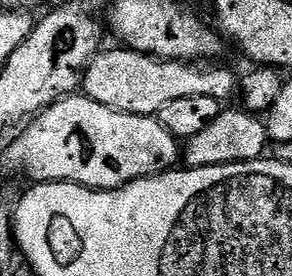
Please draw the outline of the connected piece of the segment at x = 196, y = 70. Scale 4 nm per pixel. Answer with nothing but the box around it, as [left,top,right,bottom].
[81,48,237,117]

